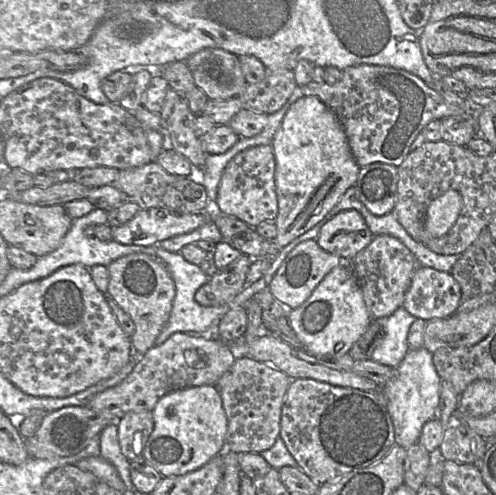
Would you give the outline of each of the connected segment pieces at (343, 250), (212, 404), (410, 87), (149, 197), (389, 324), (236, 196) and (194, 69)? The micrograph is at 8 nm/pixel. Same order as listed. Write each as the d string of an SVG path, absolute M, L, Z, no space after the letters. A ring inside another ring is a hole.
M349 209L328 220L322 226L316 241L326 252L343 260L351 260L370 244L373 237L362 214Z
M201 385L172 391L152 410L154 428L144 447L144 459L163 477L196 470L225 450L228 420L215 385Z
M360 64L360 65L346 67L341 71L342 71L341 79L333 85L329 85L326 82L317 83L314 81L310 81L308 84L301 87L301 90L305 96L315 96L318 99L320 99L329 109L331 109L336 114L337 118L339 119L345 131L351 153L360 167L365 167L372 163L385 163L398 167L403 162L405 157L410 153L411 151L410 147L414 142L415 138L417 137L417 135L432 120L441 120L446 117L464 117L466 119L475 121L475 114L471 113L470 110L467 109L466 102L465 102L465 108L459 108L458 106L448 104L434 89L428 86L421 78L405 70L396 69L389 66Z
M152 161L137 168L120 170L114 185L126 198L140 209L162 207L167 187L177 178L188 176L172 175L158 163Z
M403 307L387 317L375 319L380 324L382 333L370 359L386 366L397 367L410 349L407 337L411 324L416 319Z
M272 146L250 147L231 159L223 171L215 202L222 214L244 221L249 227L274 222L278 214L278 201Z
M206 48L191 55L186 63L195 85L212 100L240 95L246 86L238 56L221 48Z

